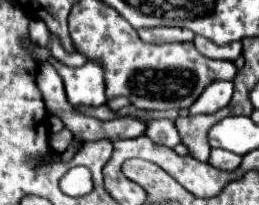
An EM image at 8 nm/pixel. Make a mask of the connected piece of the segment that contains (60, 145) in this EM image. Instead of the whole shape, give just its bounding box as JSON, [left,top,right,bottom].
[49,128,73,154]

